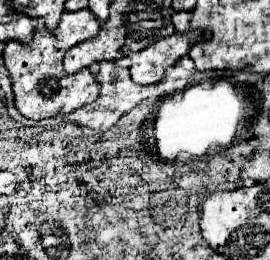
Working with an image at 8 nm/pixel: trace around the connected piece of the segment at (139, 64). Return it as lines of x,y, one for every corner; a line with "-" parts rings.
175,33
171,37
159,39
157,43
131,55
131,77
135,83
157,83
165,71
183,55
189,53
191,45
197,41
197,33

